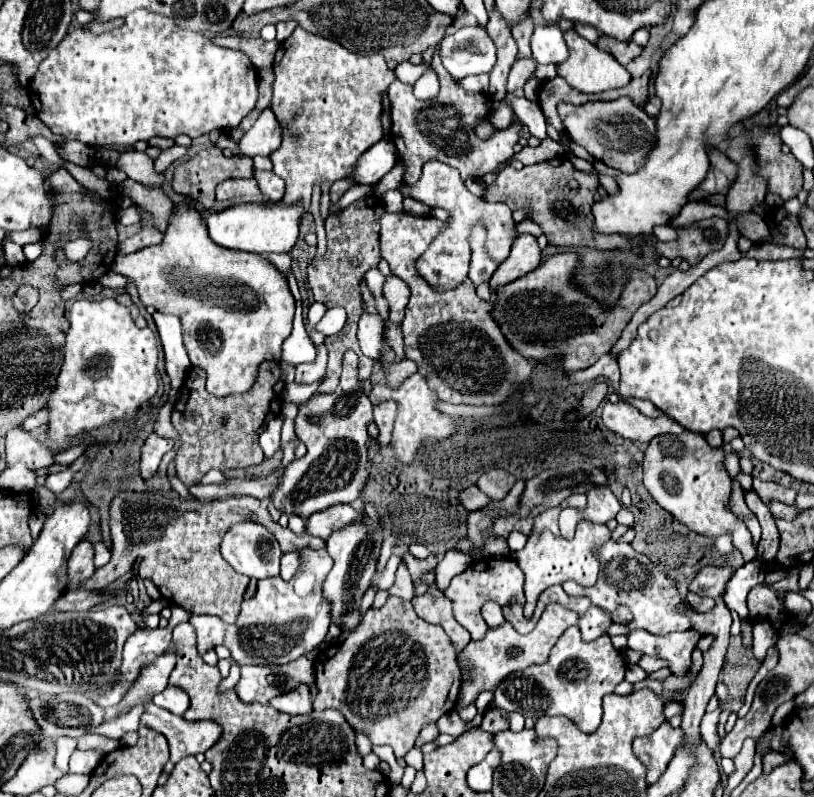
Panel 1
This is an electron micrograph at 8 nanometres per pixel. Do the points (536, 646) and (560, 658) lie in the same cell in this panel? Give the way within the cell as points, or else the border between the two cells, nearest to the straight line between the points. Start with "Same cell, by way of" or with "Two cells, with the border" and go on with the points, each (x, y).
Two cells, with the border (494, 691), (514, 672), (524, 671), (526, 668), (545, 664), (549, 660), (552, 648), (558, 642), (558, 638), (570, 626), (577, 625)

